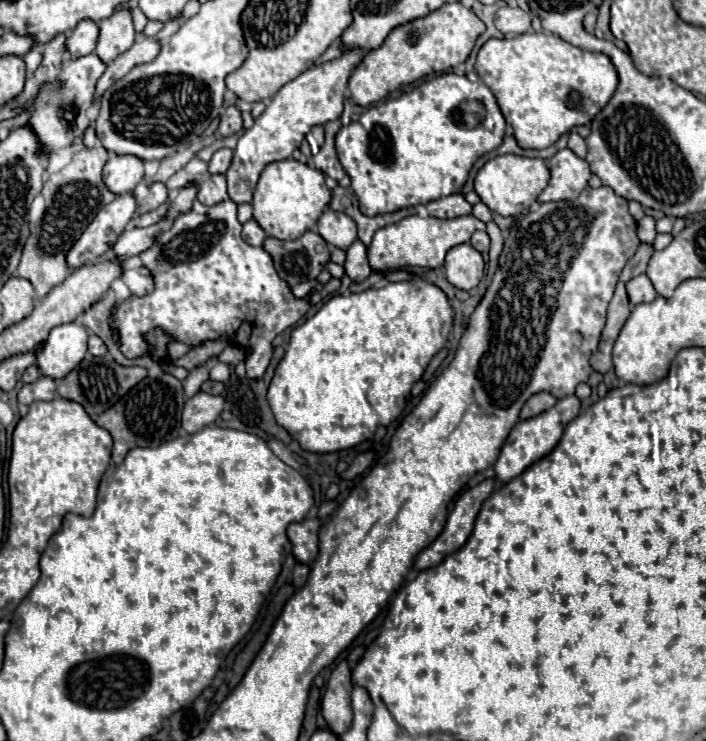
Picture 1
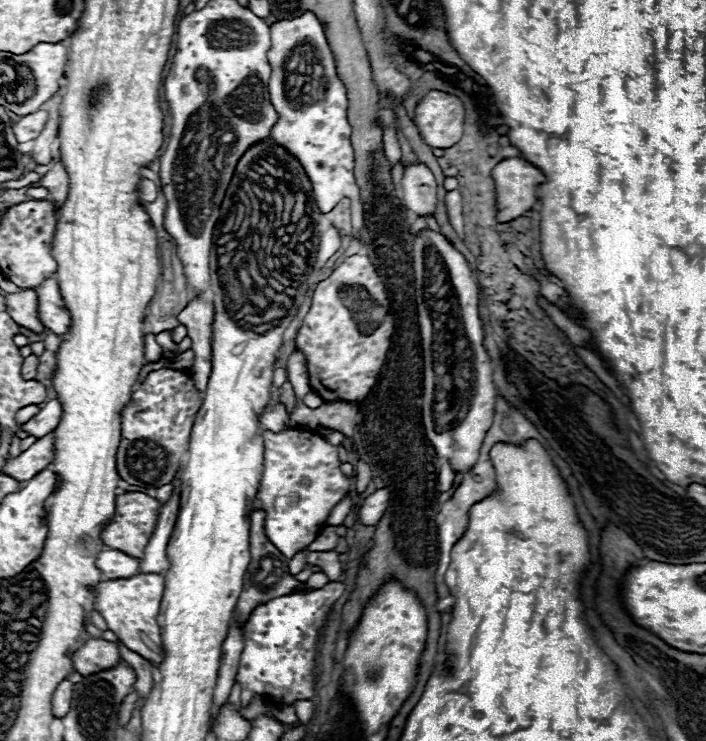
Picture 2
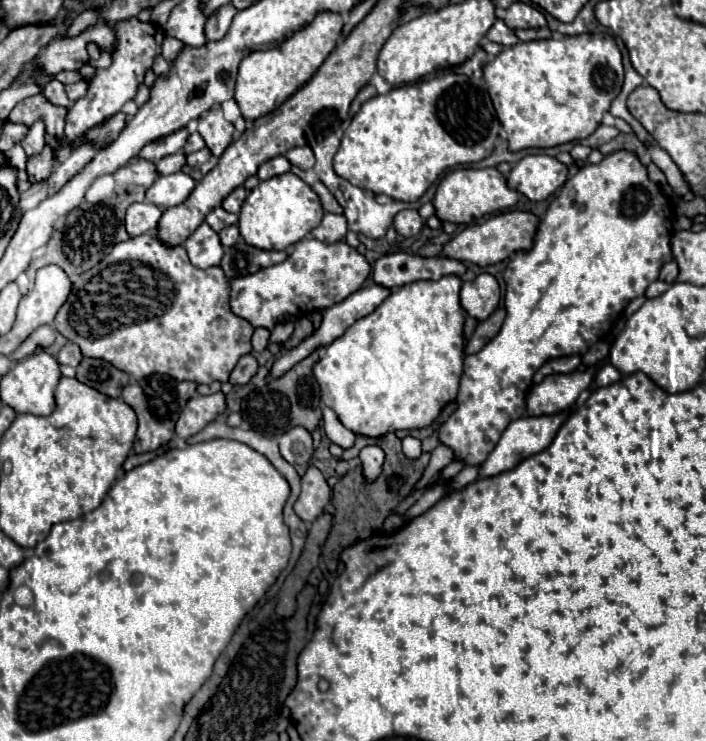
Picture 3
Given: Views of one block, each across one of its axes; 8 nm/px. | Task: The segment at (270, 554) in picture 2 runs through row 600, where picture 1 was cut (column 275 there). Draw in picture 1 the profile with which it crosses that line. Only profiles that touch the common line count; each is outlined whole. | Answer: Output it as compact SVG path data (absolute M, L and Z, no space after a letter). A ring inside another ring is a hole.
M310 230L296 240L266 238L264 250L272 254L280 278L284 278L290 286L318 278L330 260L326 240Z

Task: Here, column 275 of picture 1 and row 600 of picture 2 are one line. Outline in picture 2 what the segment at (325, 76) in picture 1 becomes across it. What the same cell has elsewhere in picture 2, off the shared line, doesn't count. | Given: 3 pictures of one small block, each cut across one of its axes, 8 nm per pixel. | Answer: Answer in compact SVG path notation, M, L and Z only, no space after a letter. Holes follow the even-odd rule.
M138 574L132 578L100 582L98 598L96 598L96 610L104 616L108 630L112 630L126 648L140 654L152 664L160 664L164 660L160 626L156 622L156 616L160 612L162 592L164 592L164 576Z

